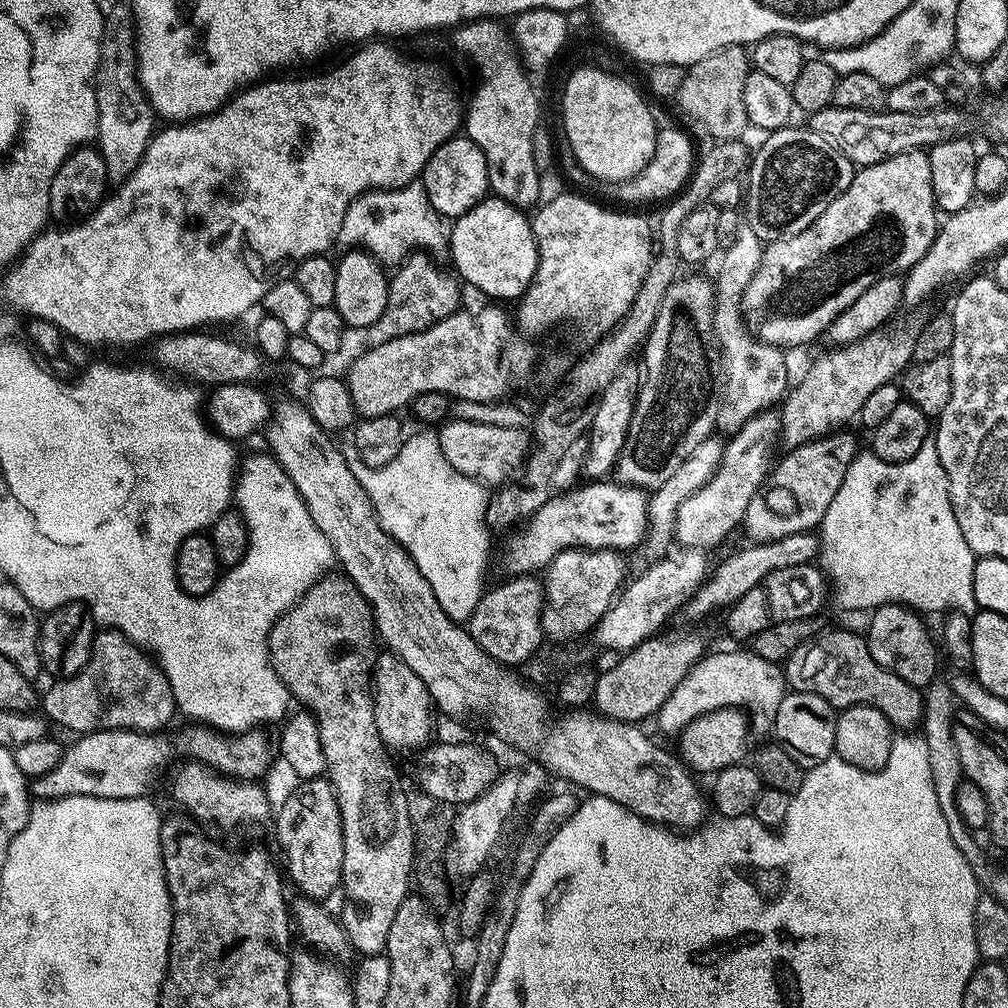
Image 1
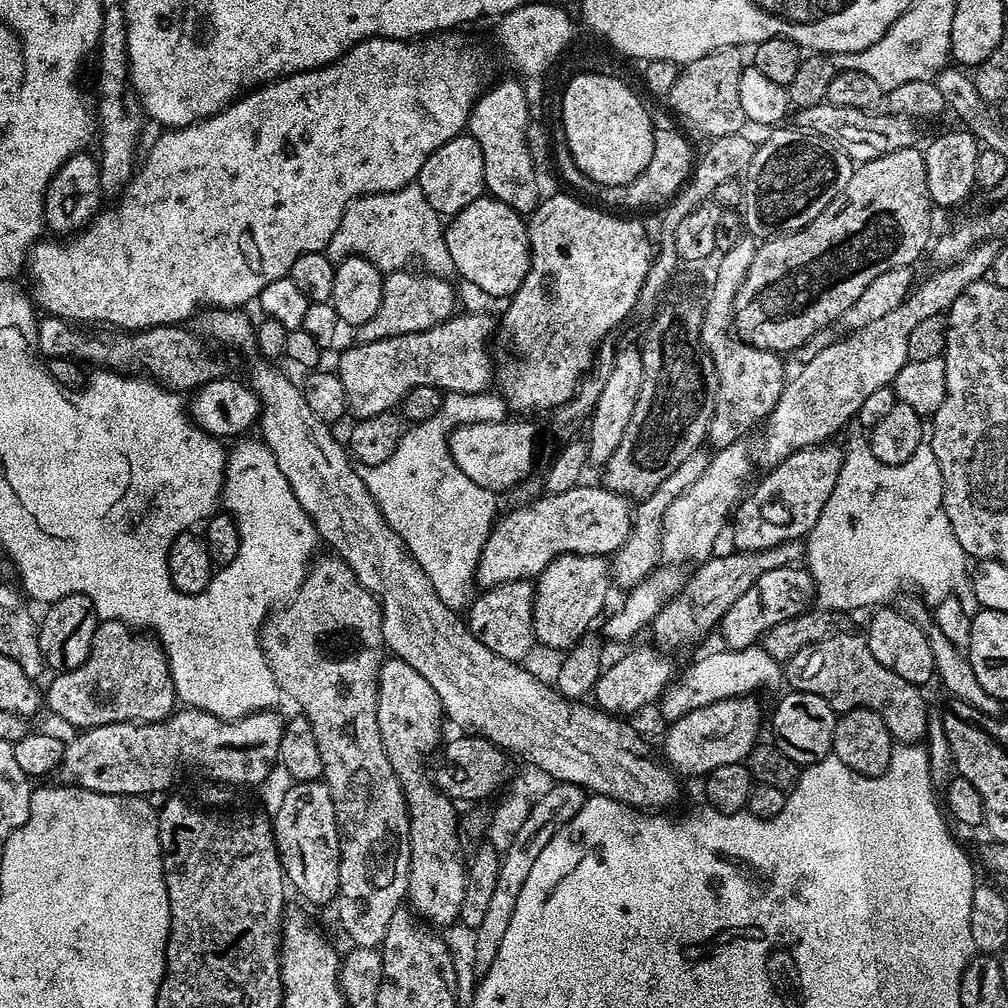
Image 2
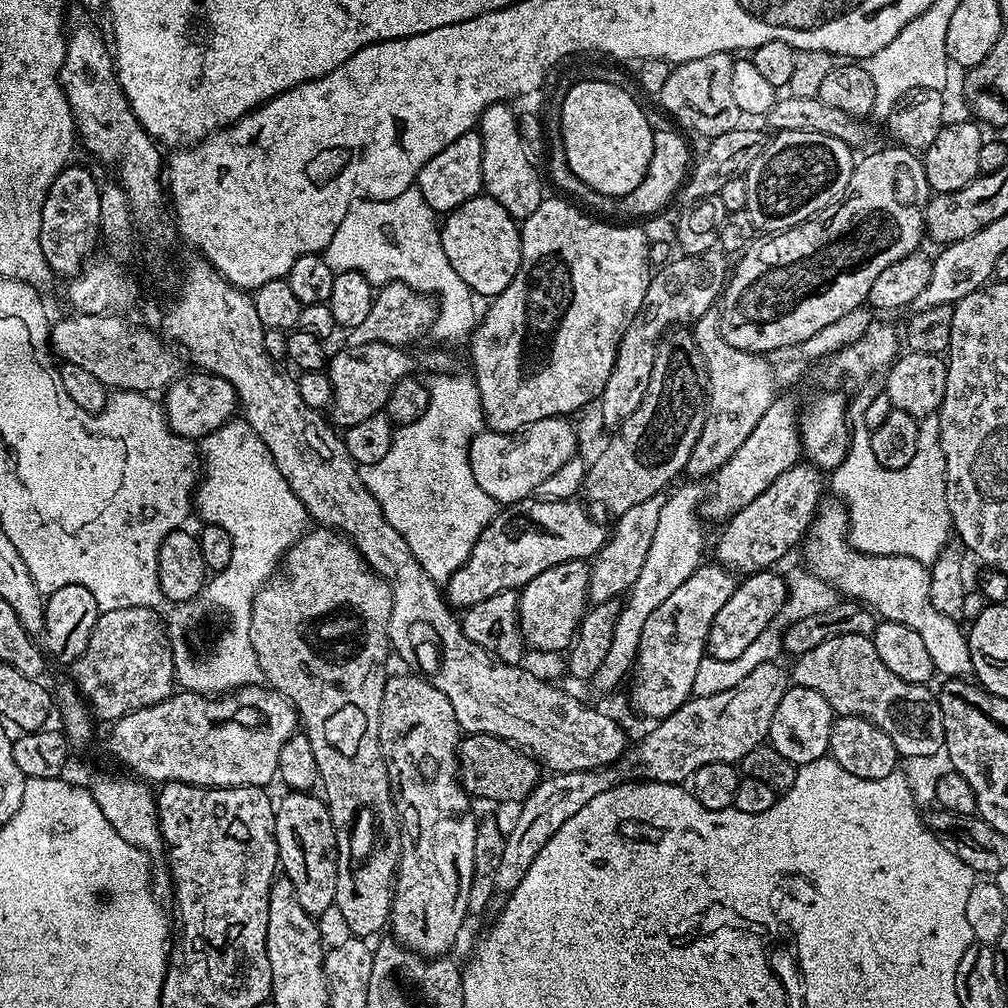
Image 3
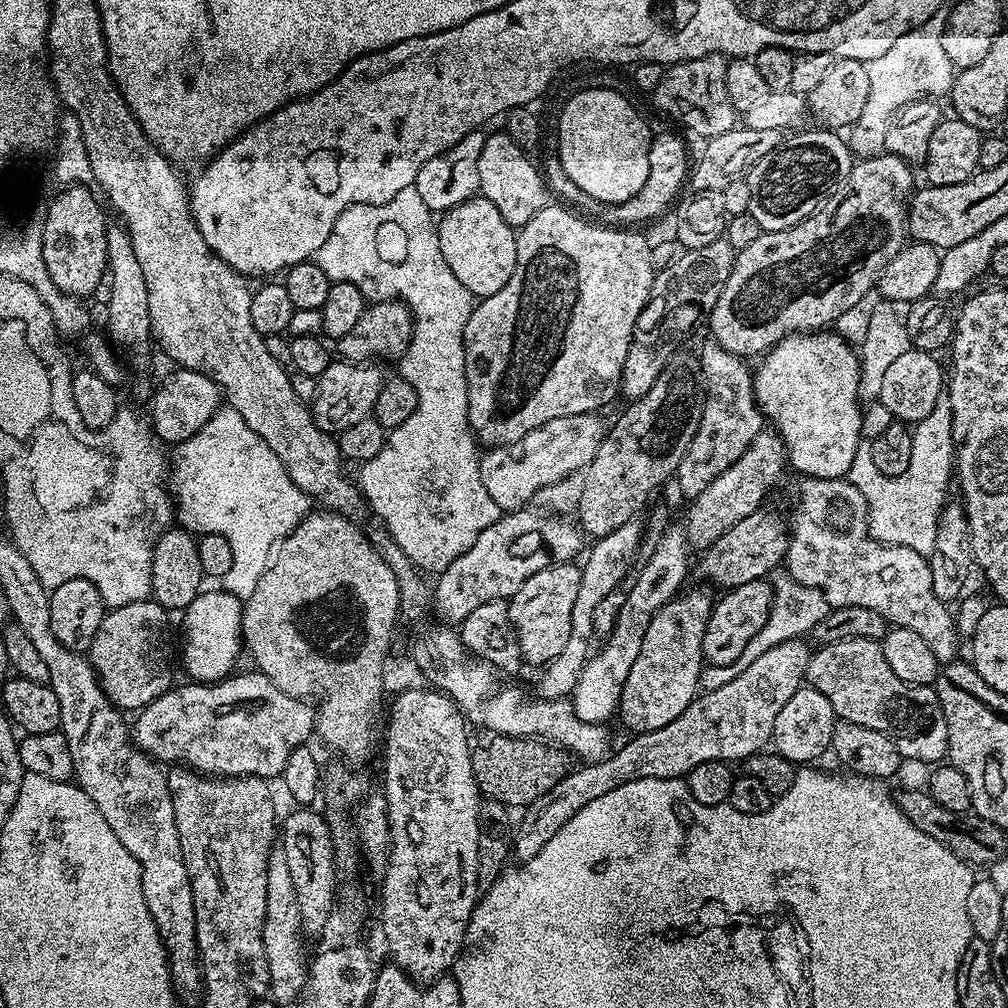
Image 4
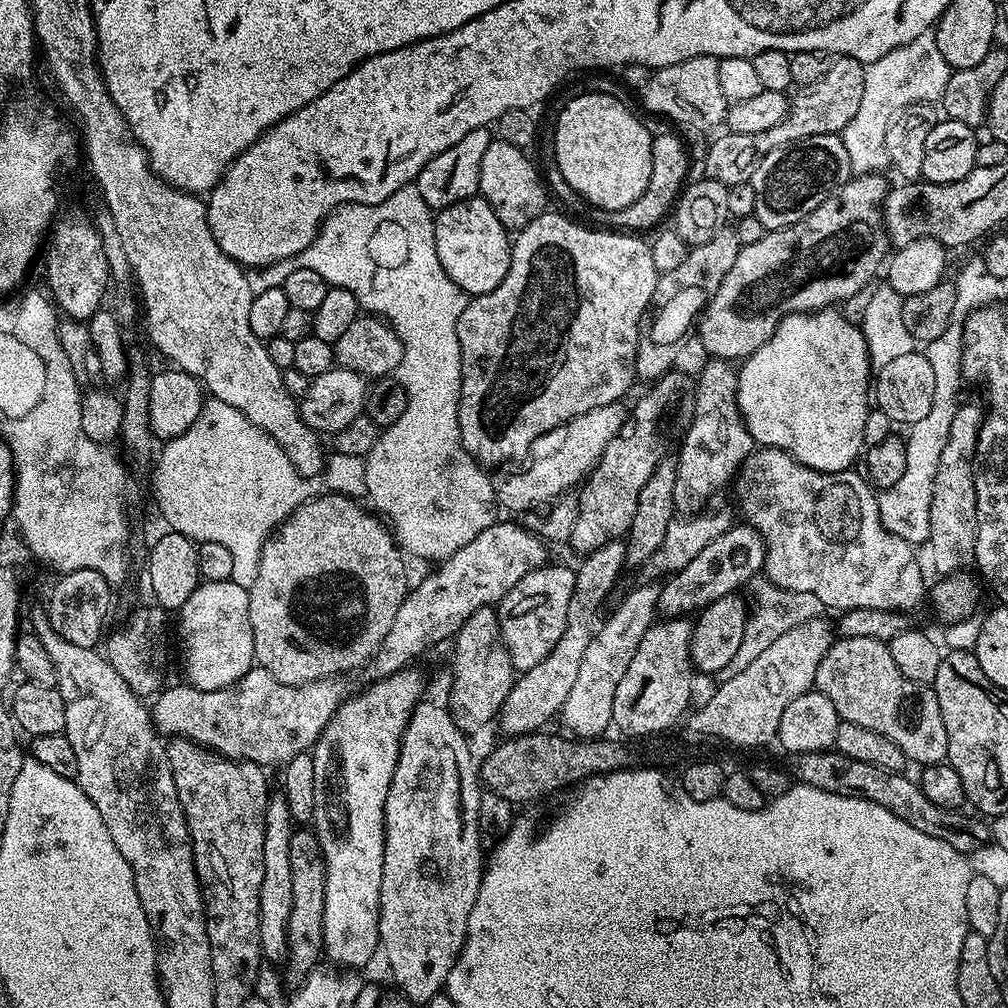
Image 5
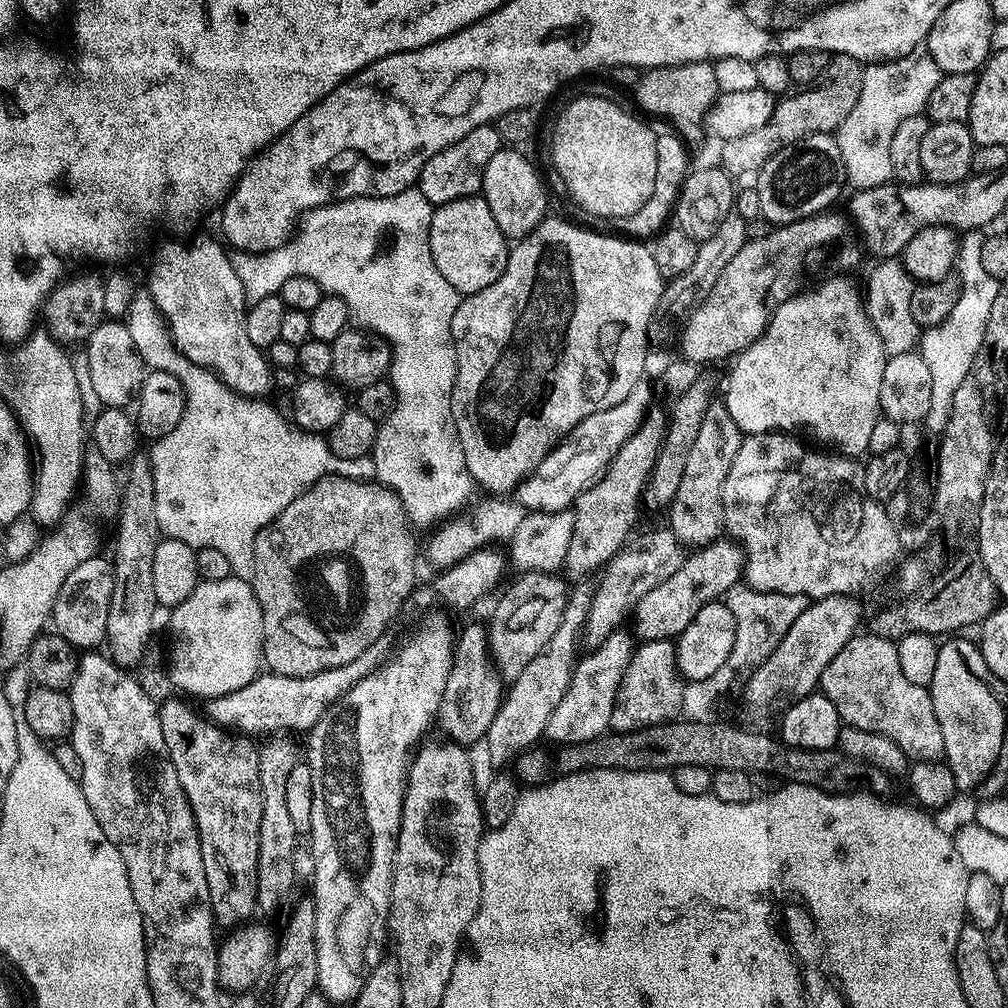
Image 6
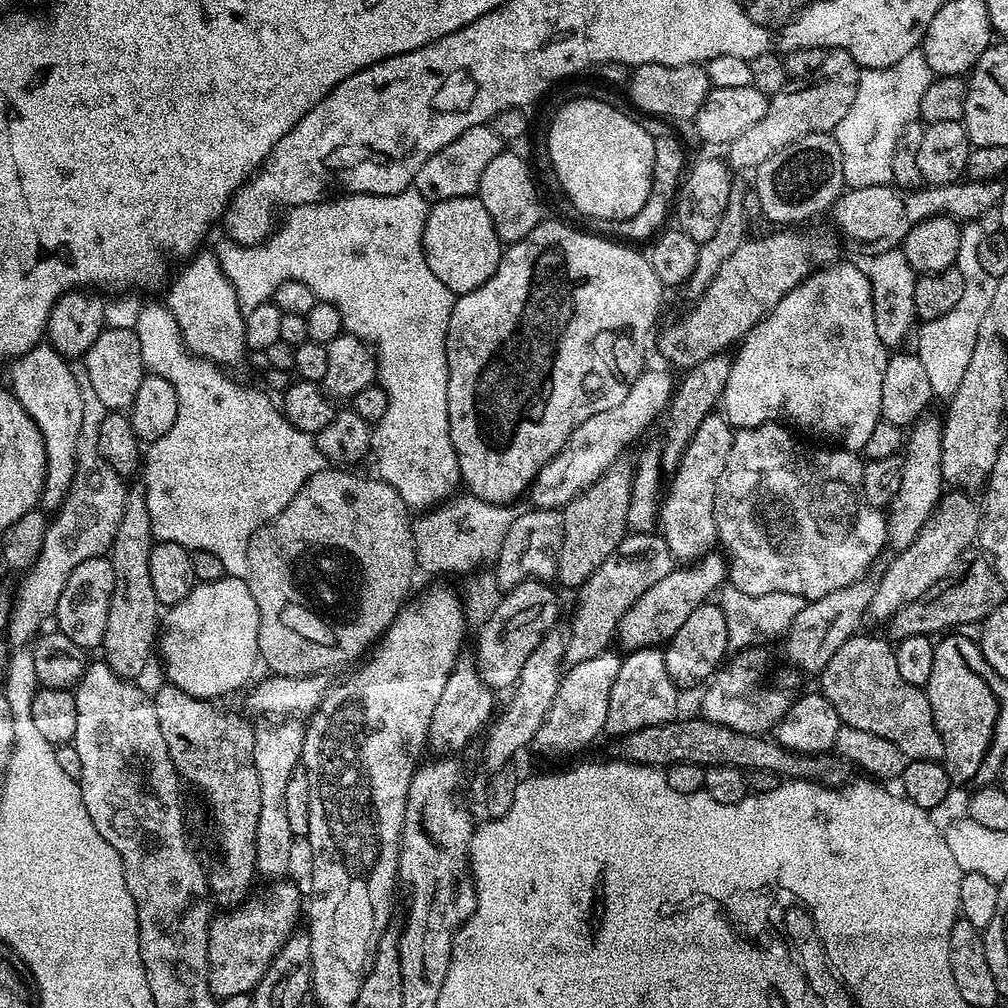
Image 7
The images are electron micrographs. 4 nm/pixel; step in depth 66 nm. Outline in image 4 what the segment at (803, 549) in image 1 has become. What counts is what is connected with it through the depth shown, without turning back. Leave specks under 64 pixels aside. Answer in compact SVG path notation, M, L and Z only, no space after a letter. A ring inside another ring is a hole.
M687 592L673 596L650 618L646 638L642 638L642 650L634 666L630 666L626 686L622 686L618 716L619 719L624 719L626 727L632 728L633 733L653 732L674 722L674 718L678 718L678 714L682 714L682 710L686 710L686 706L690 706L690 702L698 695L701 687L700 674L706 667L702 634L706 634L706 622L710 622L714 600L704 592Z

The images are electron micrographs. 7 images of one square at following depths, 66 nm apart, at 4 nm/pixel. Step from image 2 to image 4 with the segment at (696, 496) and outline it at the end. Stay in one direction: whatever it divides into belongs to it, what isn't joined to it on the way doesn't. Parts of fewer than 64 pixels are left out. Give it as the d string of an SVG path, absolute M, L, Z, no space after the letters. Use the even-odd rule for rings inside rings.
M668 530L658 542L653 556L642 564L638 574L638 582L635 583L634 590L631 590L622 610L619 611L613 632L609 634L607 640L599 645L600 653L598 653L598 648L595 655L585 664L576 683L576 688L571 694L572 705L578 718L582 718L582 722L607 725L608 719L617 715L622 686L626 686L626 677L630 674L630 666L634 666L634 662L642 650L642 638L646 638L646 630L650 627L650 618L664 603L685 587L683 584L688 572L690 576L688 555L690 555L690 549L685 533Z

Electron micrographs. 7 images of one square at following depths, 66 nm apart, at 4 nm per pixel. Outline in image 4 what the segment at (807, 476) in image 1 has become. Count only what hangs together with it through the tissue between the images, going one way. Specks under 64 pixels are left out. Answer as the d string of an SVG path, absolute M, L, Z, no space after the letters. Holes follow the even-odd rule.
M761 510L750 514L750 518L742 518L738 526L730 526L718 542L703 549L700 565L695 565L694 572L704 580L713 580L720 590L737 588L746 582L763 580L777 571L785 563L788 552L789 525L776 512Z

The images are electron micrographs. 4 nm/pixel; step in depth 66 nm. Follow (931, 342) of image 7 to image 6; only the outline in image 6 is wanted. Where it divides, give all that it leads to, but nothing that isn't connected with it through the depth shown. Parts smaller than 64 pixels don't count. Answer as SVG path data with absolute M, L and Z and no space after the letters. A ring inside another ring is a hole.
M980 230L965 232L962 236L962 243L958 248L958 275L960 278L960 297L958 302L954 302L954 310L946 314L946 318L937 328L923 329L924 348L922 355L926 366L930 366L930 402L932 408L928 411L927 420L941 420L950 418L950 406L954 406L954 393L958 391L958 386L962 386L962 378L970 374L970 366L978 354L978 350L984 341L986 334L986 318L990 318L990 306L994 306L994 298L998 298L1002 287L1001 281L990 278L986 270L982 270L982 242L985 233Z

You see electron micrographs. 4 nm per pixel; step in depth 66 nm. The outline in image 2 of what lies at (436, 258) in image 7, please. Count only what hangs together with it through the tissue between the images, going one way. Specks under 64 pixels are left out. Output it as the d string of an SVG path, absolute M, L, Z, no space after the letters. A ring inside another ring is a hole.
M491 194L478 197L447 221L444 237L450 258L454 258L456 276L469 280L478 291L511 298L522 286L530 262L528 225L525 217L506 206L506 202Z

